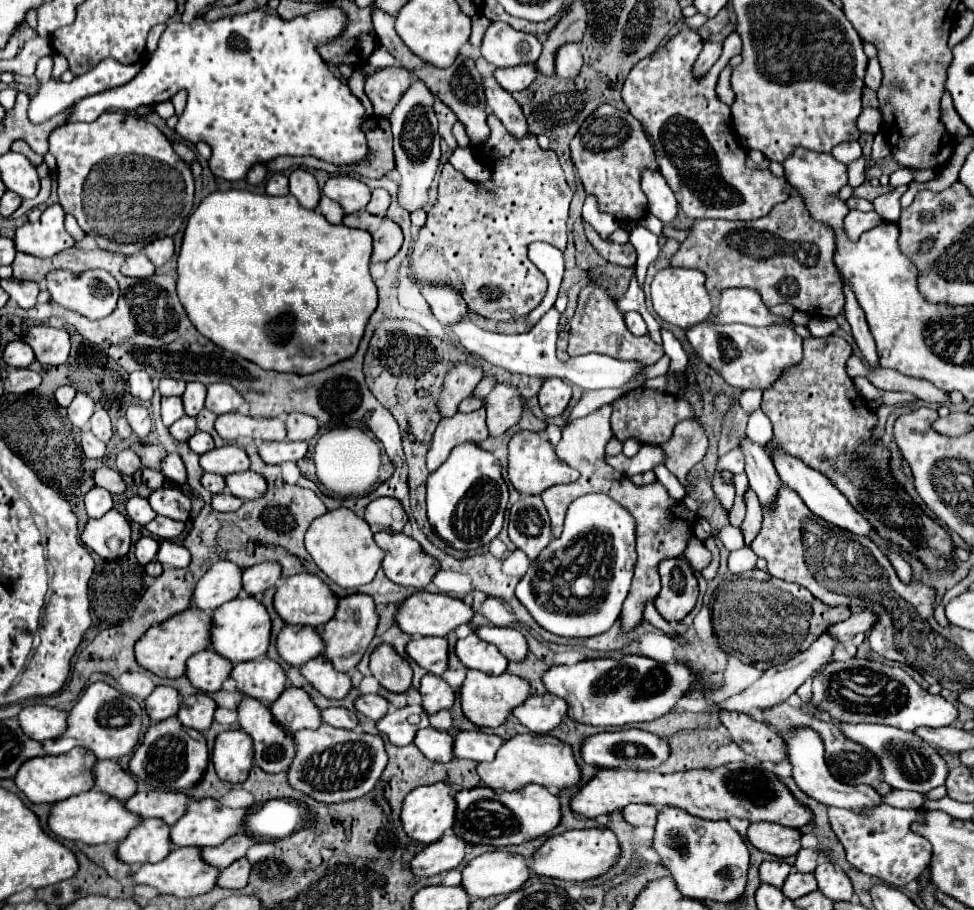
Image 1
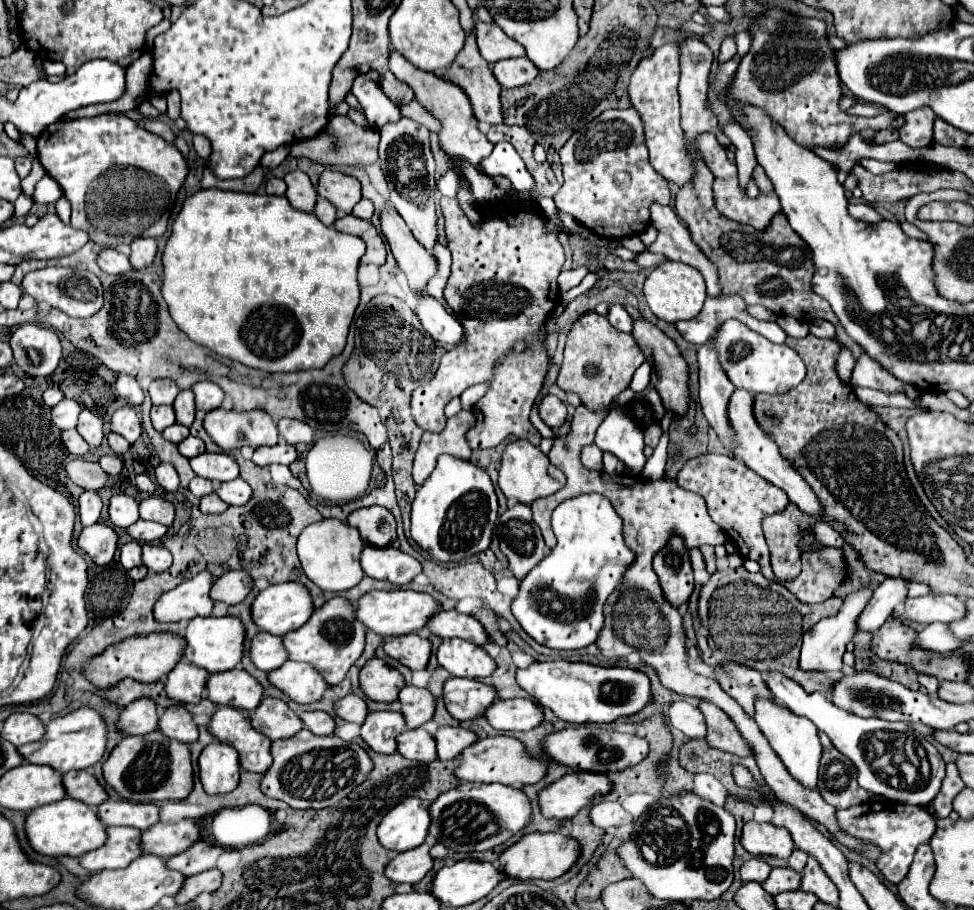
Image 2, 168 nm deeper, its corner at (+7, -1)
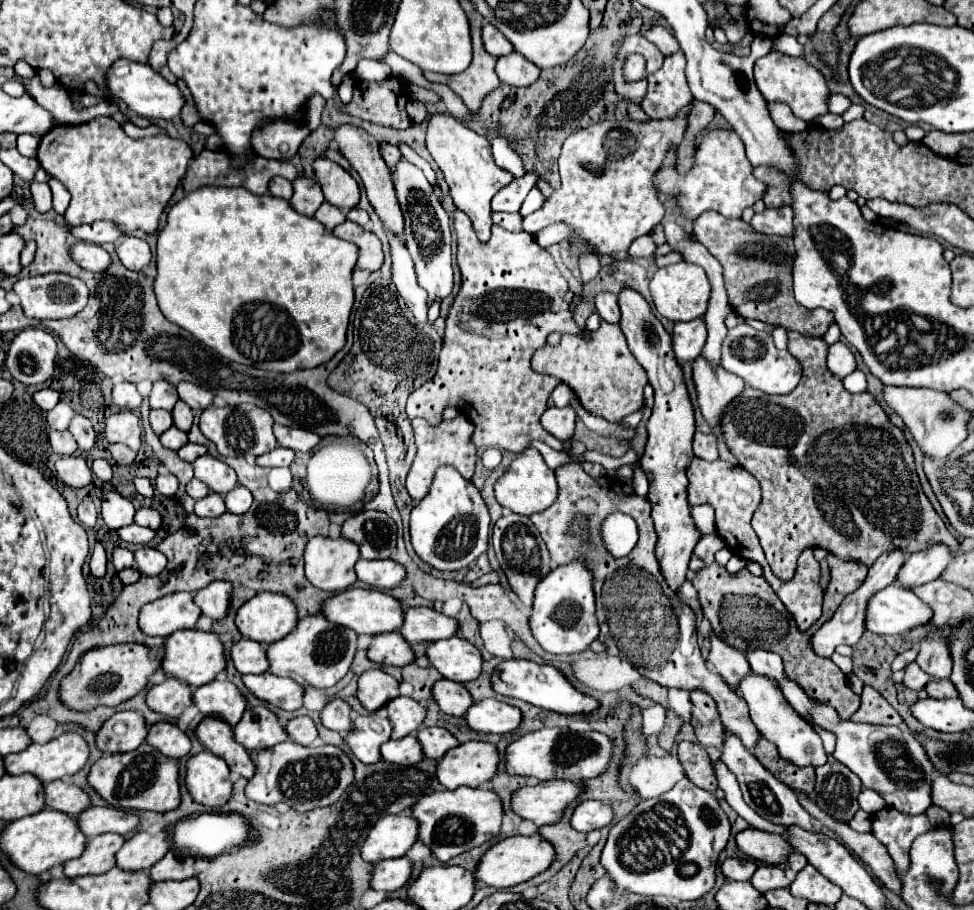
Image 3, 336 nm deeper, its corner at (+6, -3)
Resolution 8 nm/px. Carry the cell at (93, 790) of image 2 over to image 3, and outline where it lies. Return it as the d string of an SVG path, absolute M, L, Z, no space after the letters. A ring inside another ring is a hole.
M68 780L48 782L44 786L44 792L46 792L46 806L54 810L62 810L66 814L78 816L90 806L90 796Z

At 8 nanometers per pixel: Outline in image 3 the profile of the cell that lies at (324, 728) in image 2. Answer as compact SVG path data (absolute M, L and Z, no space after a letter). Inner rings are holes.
M298 716L298 718L290 720L286 724L286 732L288 732L290 740L294 740L298 744L304 744L304 746L314 744L314 740L318 738L318 730L316 730L310 716Z

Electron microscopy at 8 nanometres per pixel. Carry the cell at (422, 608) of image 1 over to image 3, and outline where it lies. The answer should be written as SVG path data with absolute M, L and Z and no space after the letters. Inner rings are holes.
M350 588L342 594L330 598L322 606L322 614L340 626L352 628L356 634L384 634L384 632L396 632L404 622L404 608L402 602L386 592L380 592L376 588Z

